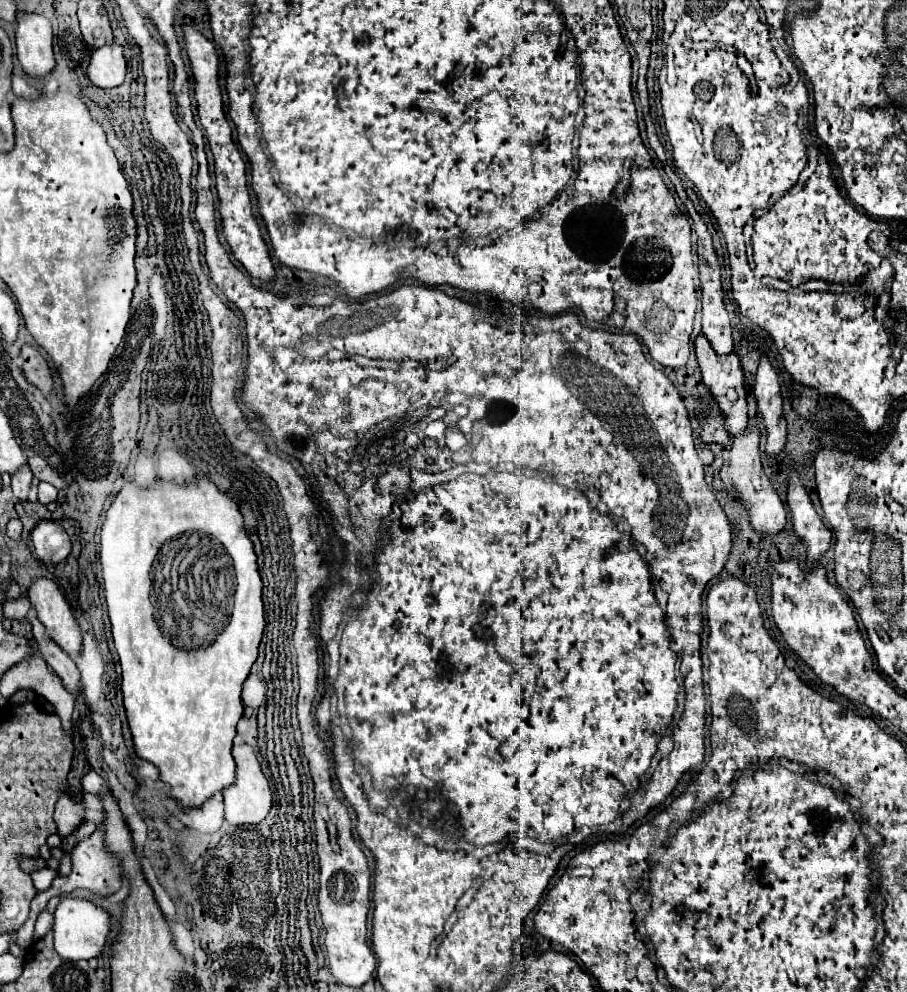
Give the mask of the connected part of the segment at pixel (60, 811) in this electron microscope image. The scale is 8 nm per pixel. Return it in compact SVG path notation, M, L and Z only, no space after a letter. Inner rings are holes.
M61 793L61 799L57 801L57 807L55 807L55 823L57 823L57 835L59 837L67 837L71 835L73 829L77 829L83 821L83 805L79 803L71 803L69 795L67 793Z

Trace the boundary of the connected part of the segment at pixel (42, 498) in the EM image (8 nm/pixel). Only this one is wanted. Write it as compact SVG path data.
M41 481L41 483L39 483L39 503L47 505L47 503L51 503L51 501L55 501L55 499L57 499L57 489L55 489L53 485Z

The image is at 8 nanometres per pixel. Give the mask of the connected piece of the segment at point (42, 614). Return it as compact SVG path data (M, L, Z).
M35 577L27 589L27 597L35 607L39 621L45 625L49 637L65 653L81 653L83 633L59 585L47 577Z

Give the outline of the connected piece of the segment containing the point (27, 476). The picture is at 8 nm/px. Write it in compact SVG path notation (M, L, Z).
M23 467L21 471L17 471L13 477L11 477L11 489L15 493L15 497L19 501L27 501L27 493L29 493L29 487L31 487L31 469L29 467Z

